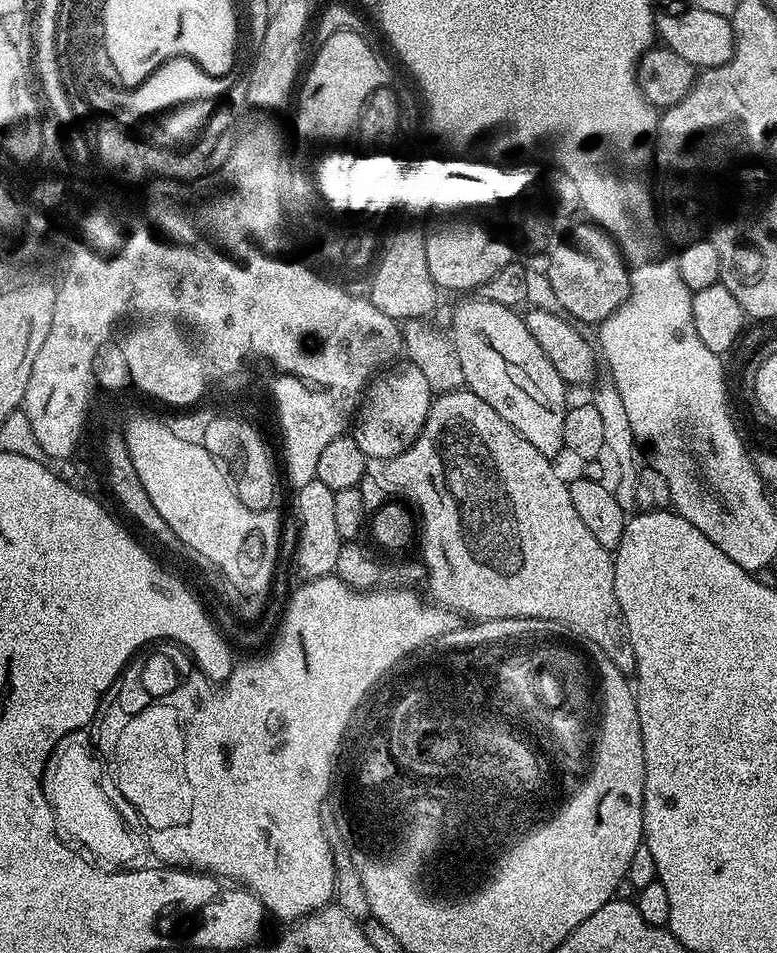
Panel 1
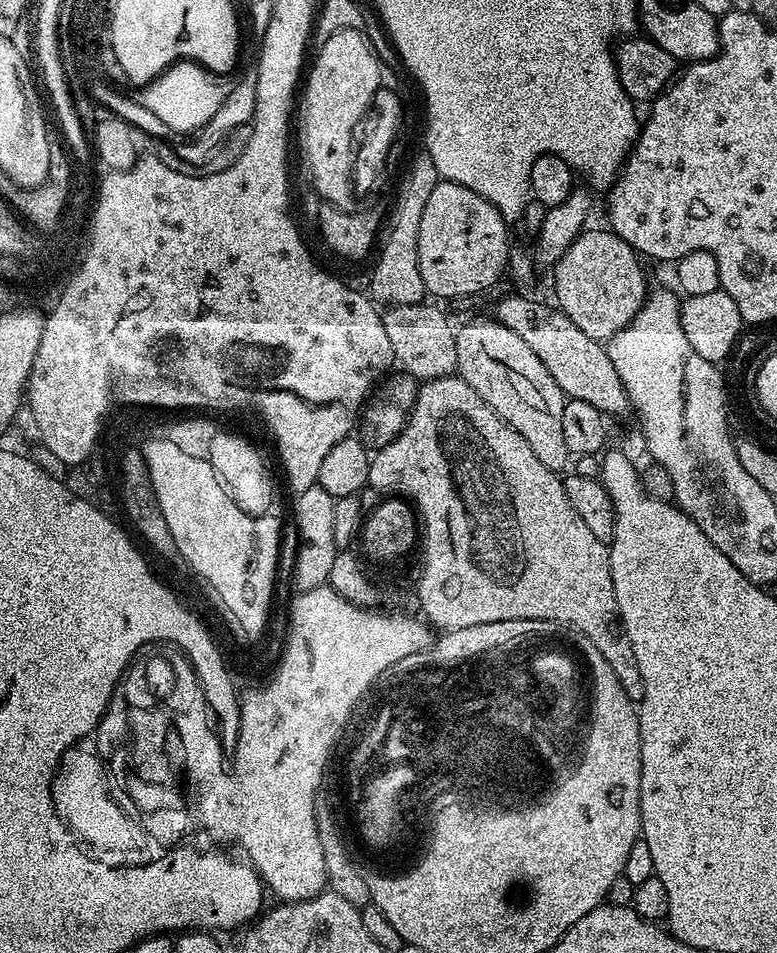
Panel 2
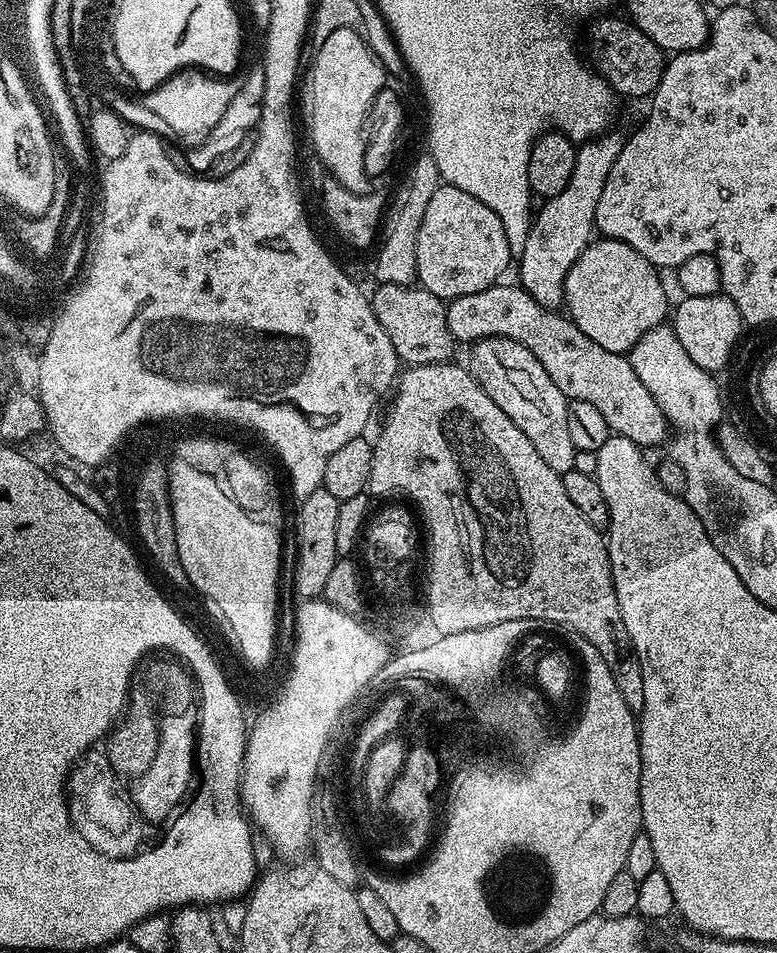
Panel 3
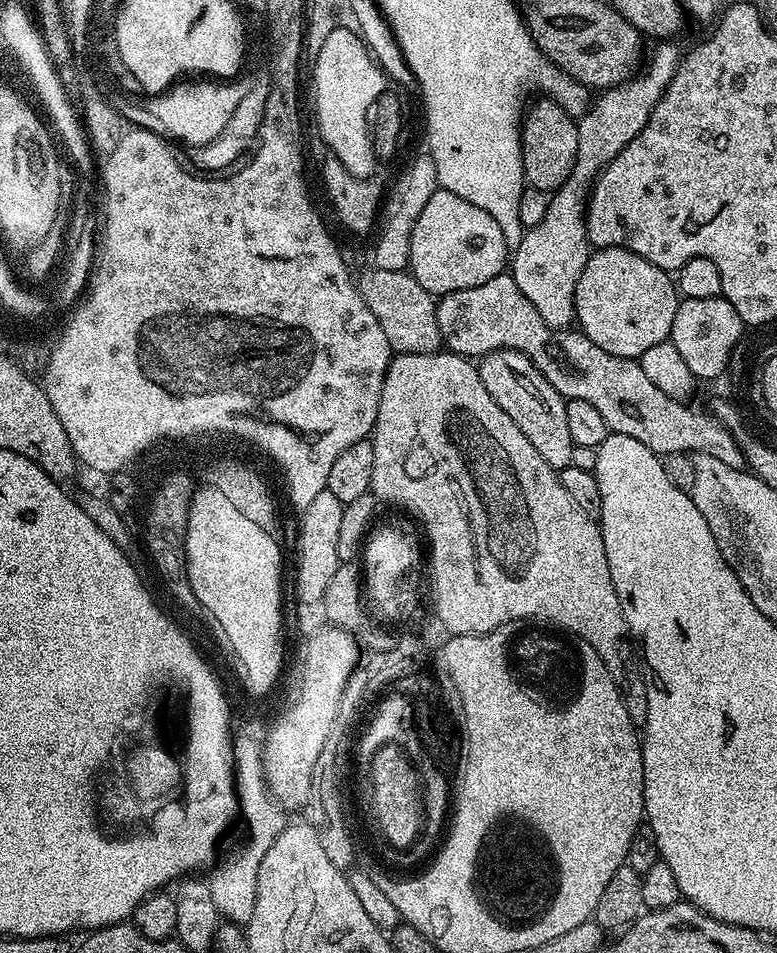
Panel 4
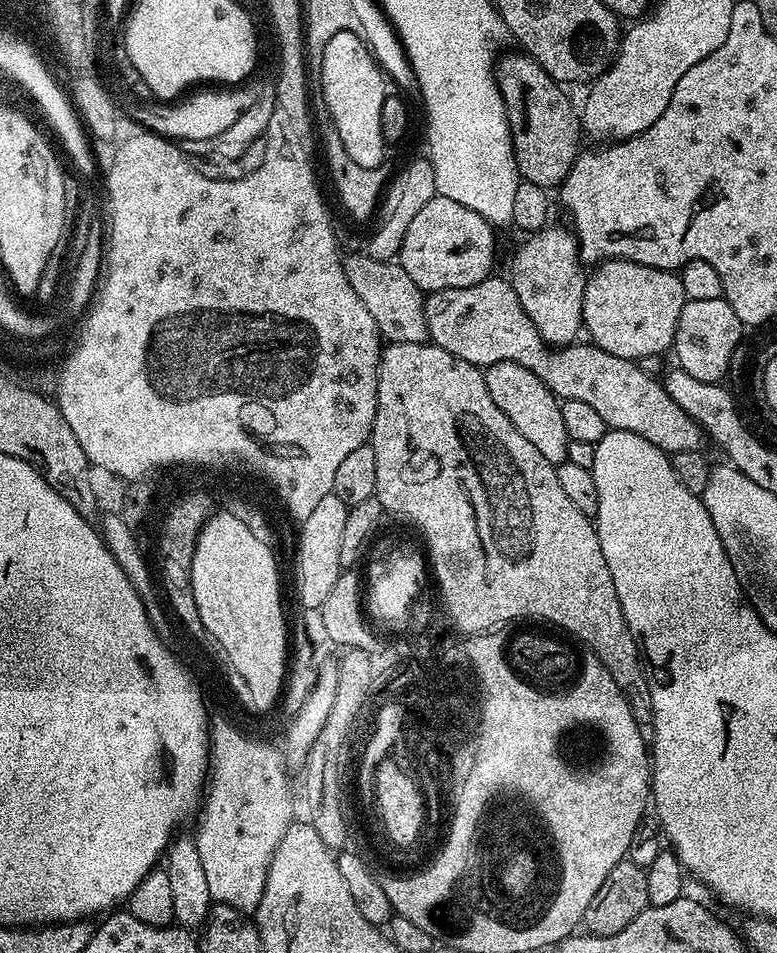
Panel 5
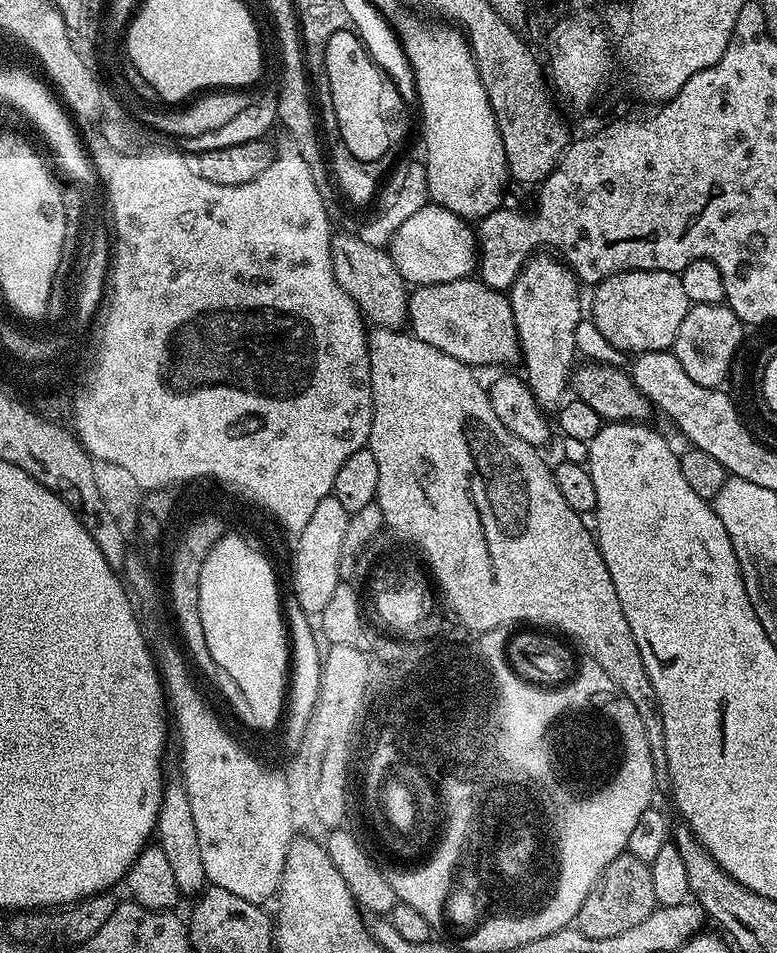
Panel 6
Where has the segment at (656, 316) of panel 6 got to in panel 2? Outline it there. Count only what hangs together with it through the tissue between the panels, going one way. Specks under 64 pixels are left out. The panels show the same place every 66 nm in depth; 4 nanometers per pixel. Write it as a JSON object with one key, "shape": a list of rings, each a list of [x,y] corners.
{"shape":[[[592,228],[580,233],[580,237],[575,240],[562,254],[562,258],[551,269],[552,288],[556,291],[555,303],[561,312],[582,330],[592,340],[607,342],[612,337],[617,336],[638,314],[638,310],[643,306],[650,291],[650,285],[644,281],[644,268],[641,257],[636,249],[619,236],[618,233],[604,228]]]}

